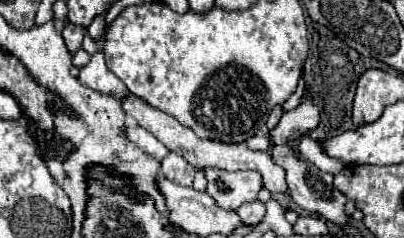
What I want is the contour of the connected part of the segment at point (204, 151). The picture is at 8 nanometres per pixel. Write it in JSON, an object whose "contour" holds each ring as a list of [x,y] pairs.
{"contour":[[[127,94],[123,100],[121,100],[121,106],[125,110],[127,116],[133,116],[135,122],[139,126],[143,126],[145,130],[149,130],[161,144],[165,144],[171,152],[183,156],[191,166],[195,168],[201,168],[201,170],[207,170],[207,168],[219,168],[219,170],[257,170],[261,172],[263,176],[263,186],[275,194],[275,192],[287,192],[287,182],[285,182],[285,170],[281,166],[277,166],[271,158],[269,152],[253,152],[247,148],[245,142],[241,144],[225,144],[225,142],[215,142],[215,140],[201,140],[193,134],[193,130],[181,126],[175,118],[171,118],[169,114],[161,112],[159,108],[153,108],[149,106],[145,100],[133,96],[133,94]]]}

